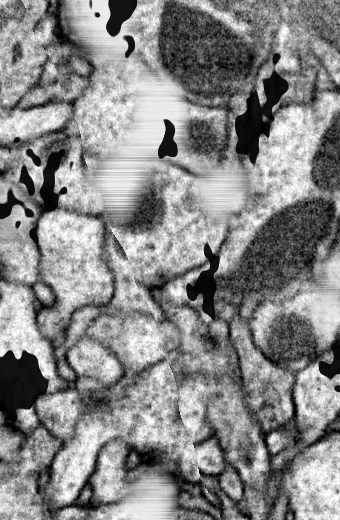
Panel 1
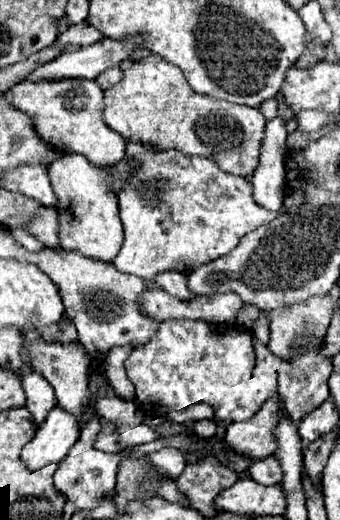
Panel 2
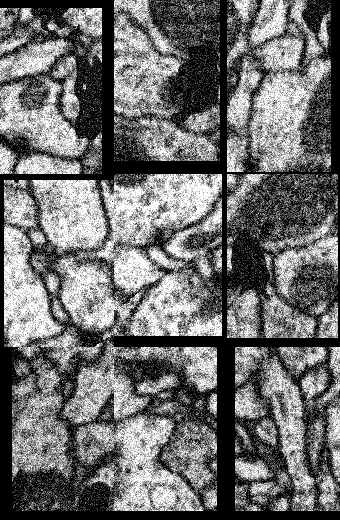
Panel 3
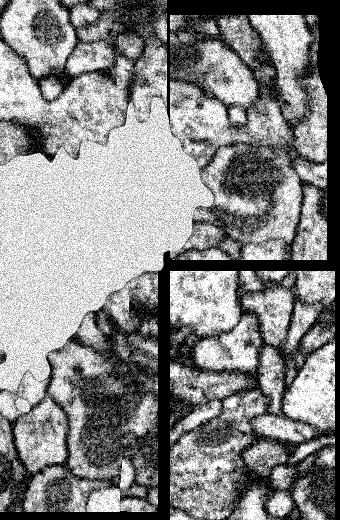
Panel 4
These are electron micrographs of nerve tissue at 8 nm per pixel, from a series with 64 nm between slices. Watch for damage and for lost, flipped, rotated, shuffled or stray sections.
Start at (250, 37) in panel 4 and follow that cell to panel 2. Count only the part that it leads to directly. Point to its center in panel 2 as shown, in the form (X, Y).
(270, 110)

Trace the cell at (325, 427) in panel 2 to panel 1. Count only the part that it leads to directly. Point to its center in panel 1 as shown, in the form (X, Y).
(277, 441)

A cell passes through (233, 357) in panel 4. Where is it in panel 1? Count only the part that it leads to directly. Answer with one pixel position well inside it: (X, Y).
(207, 458)

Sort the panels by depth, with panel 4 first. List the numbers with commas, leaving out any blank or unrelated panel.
4, 2, 3, 1

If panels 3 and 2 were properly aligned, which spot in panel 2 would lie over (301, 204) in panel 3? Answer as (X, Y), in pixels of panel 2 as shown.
(298, 257)

